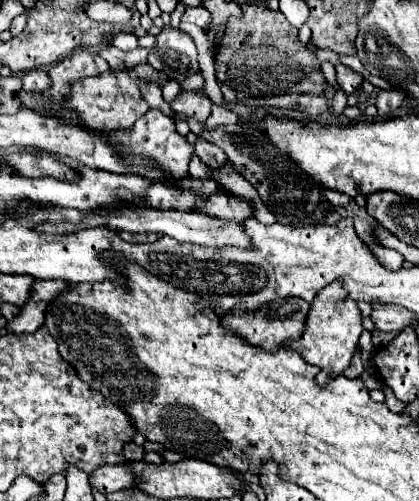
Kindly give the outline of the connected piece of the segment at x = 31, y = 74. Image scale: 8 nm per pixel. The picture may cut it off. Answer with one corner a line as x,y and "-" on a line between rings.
32,69
22,75
22,89
28,93
44,93
52,85
52,79
46,69

